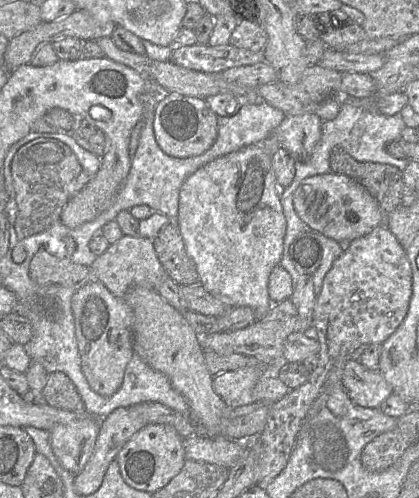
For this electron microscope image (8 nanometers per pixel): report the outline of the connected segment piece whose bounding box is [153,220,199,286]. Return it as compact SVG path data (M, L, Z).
M170 220L153 239L156 255L167 274L179 286L199 284L194 262L188 256L175 220Z

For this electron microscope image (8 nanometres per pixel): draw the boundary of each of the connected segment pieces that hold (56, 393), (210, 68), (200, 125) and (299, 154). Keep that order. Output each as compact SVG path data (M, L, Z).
M63 372L49 373L42 395L52 407L75 413L85 411L84 402L75 384Z
M195 44L182 47L172 45L171 47L173 49L170 62L204 73L220 73L234 67L265 62L264 51L253 52L230 44L220 46Z
M169 93L160 96L155 110L153 131L160 149L174 158L199 156L209 150L218 135L218 117L210 109L205 99Z
M315 113L285 116L272 135L277 137L281 149L289 152L295 161L305 162L321 138L322 122Z

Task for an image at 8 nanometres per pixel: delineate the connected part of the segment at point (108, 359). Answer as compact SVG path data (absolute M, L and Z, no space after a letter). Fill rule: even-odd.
M98 280L86 283L74 294L72 311L82 371L96 393L111 396L121 387L125 369L134 352L134 312L123 299L115 297Z

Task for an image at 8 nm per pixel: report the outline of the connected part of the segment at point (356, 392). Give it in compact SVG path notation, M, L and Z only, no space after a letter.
M353 357L345 362L342 384L355 405L367 408L379 408L393 393L379 370L369 370Z

